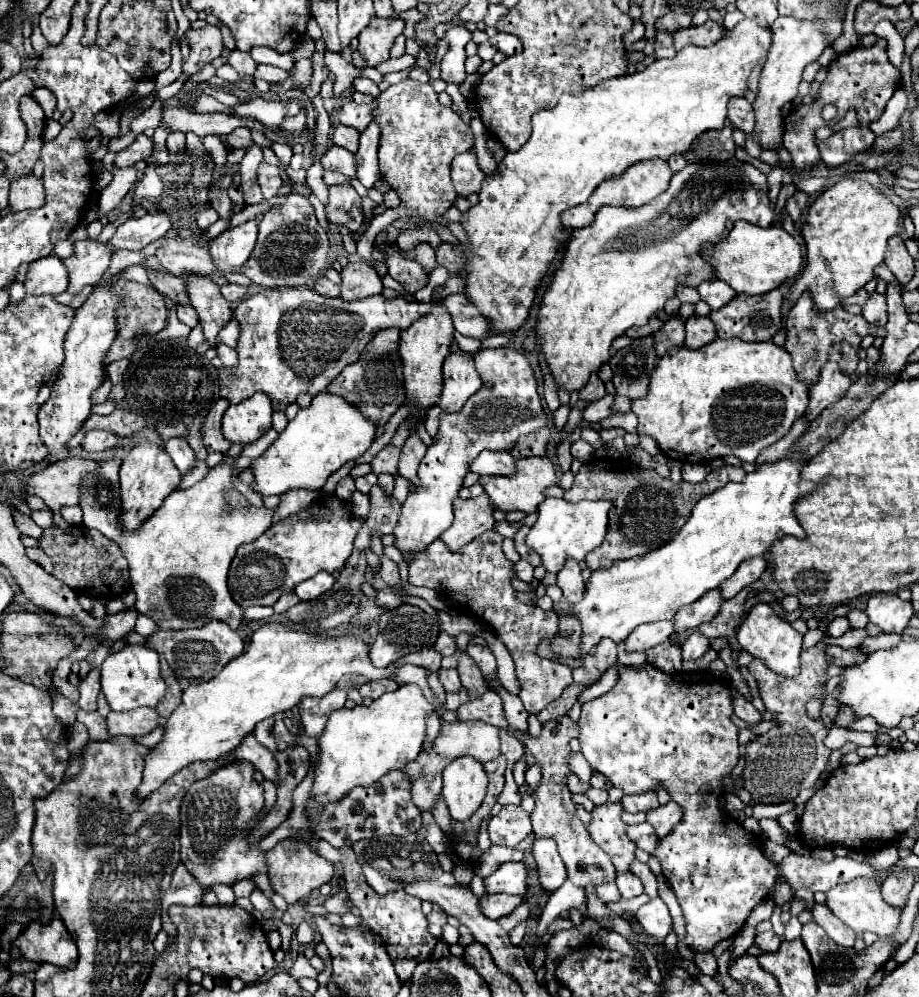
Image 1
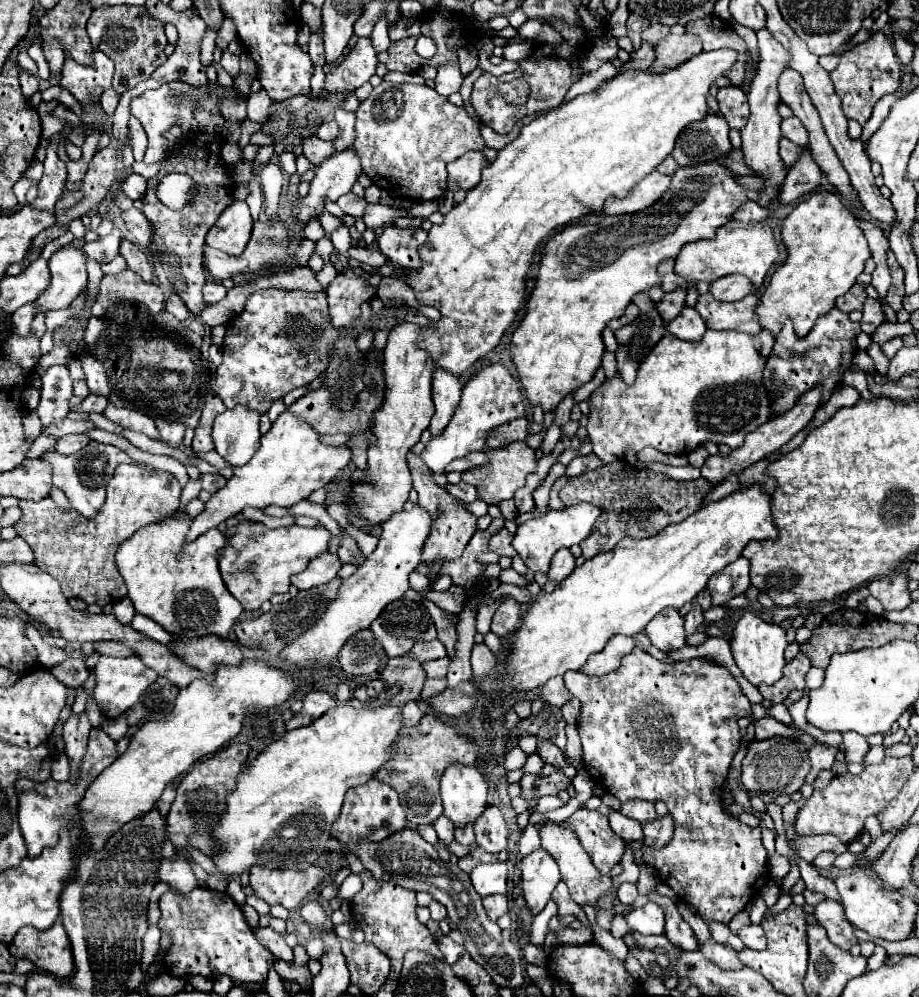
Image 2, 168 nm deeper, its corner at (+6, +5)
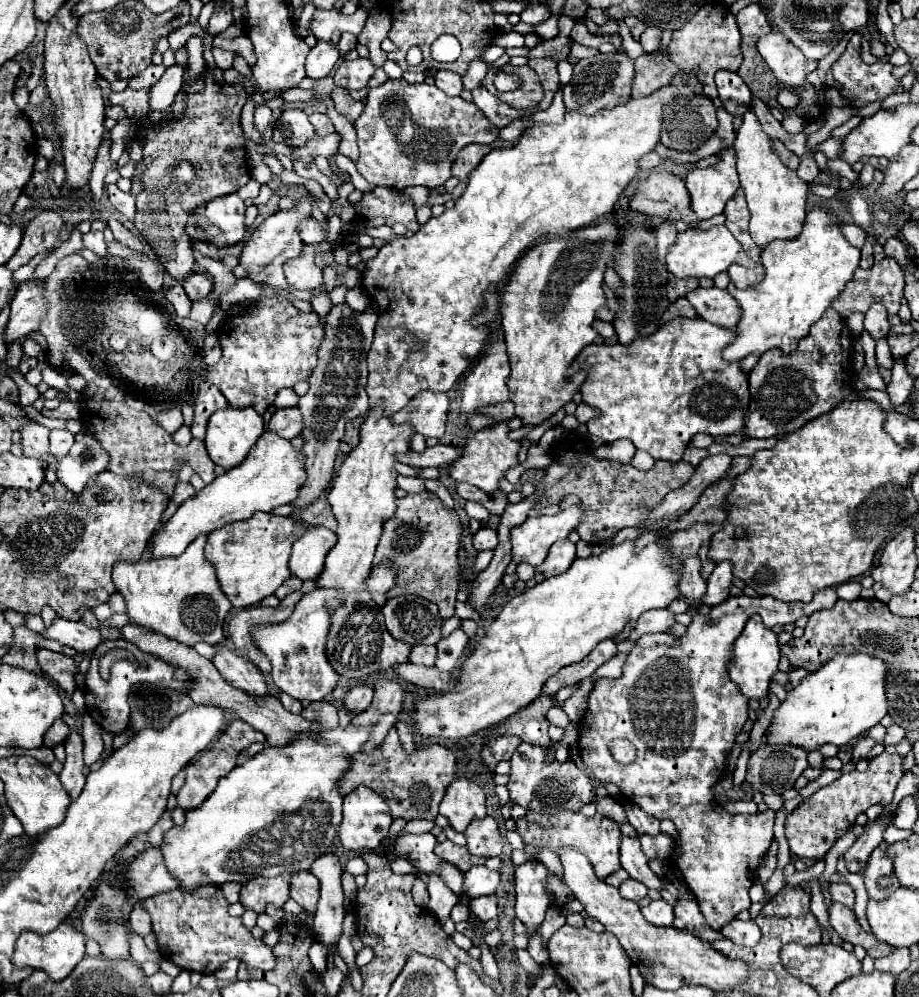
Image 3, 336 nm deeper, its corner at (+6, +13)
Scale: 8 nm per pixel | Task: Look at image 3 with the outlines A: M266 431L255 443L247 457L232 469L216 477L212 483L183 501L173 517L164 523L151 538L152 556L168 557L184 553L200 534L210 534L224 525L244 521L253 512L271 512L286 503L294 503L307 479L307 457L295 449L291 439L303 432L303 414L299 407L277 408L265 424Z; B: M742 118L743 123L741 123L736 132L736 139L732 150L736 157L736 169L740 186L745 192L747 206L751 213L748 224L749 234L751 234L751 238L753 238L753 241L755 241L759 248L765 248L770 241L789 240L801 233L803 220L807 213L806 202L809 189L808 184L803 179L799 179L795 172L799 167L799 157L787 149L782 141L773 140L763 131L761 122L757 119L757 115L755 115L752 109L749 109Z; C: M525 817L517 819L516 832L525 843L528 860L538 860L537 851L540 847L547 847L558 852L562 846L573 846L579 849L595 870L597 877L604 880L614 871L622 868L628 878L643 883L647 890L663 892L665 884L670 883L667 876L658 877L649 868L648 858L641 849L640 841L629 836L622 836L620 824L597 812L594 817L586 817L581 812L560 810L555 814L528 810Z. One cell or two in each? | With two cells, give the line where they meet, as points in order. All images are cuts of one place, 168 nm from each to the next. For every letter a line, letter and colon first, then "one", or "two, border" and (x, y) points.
A: two, border (266, 430), (270, 429), (290, 440)
B: two, border (774, 140), (773, 147), (778, 156), (794, 170)
C: two, border (622, 836), (619, 847), (621, 867)

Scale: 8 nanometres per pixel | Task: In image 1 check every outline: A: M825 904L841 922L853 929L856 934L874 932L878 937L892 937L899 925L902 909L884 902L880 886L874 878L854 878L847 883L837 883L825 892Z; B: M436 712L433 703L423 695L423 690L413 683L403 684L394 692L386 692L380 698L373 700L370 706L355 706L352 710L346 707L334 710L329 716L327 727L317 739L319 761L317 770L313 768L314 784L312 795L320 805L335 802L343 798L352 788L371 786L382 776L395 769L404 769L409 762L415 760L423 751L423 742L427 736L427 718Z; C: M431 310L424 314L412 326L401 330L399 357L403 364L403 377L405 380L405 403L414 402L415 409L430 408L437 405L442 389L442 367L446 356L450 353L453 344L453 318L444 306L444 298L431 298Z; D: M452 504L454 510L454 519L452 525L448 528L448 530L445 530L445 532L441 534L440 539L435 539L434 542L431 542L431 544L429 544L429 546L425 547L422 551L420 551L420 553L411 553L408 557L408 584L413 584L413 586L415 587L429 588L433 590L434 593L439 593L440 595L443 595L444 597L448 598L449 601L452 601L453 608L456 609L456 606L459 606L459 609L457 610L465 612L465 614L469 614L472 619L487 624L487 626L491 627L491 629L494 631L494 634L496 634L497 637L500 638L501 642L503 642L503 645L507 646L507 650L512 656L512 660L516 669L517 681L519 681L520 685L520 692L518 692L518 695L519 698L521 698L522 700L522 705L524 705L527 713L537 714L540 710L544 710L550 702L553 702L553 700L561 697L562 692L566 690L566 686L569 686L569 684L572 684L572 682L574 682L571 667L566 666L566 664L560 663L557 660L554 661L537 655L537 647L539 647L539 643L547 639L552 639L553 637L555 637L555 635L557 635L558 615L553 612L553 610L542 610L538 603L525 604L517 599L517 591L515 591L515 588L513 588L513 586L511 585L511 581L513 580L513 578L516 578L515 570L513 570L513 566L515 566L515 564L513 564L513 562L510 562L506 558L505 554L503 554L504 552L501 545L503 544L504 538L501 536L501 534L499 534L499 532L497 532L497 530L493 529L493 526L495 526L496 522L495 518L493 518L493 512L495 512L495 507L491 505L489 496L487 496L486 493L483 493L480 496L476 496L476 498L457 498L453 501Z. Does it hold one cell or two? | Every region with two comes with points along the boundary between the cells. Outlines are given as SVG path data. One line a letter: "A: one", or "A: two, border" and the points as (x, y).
A: one
B: one
C: one
D: two, border (492, 529), (480, 533), (455, 551), (450, 549), (440, 538)

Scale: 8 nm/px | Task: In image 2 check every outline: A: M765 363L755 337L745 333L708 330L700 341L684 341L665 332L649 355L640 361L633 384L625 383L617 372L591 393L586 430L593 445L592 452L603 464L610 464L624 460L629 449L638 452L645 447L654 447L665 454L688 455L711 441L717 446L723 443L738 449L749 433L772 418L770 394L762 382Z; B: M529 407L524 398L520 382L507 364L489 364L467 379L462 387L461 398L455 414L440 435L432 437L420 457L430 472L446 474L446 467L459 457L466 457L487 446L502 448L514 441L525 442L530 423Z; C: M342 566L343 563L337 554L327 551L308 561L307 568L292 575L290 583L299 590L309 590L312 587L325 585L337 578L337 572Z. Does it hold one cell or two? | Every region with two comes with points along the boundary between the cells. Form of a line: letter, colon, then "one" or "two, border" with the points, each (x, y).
A: one
B: two, border (528, 418), (521, 416), (494, 427), (485, 437), (486, 445)
C: one

